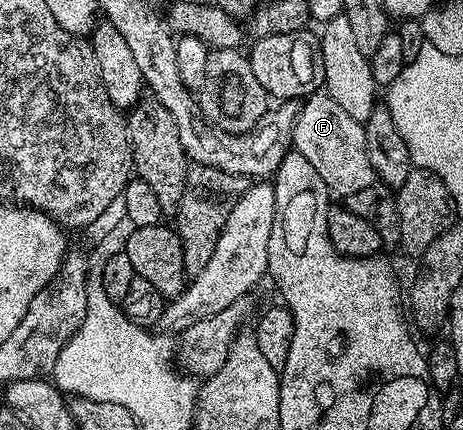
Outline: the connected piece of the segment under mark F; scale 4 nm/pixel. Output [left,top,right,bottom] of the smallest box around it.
[292,91,376,199]

